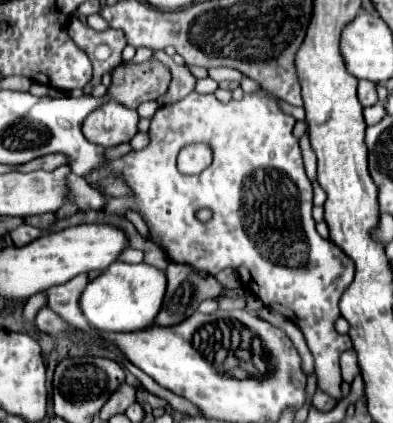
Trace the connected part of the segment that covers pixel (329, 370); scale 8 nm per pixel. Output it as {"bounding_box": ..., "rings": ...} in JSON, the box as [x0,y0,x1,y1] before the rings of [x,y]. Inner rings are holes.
{"bounding_box":[104,90,354,400],"rings":[[[266,90],[246,92],[242,100],[230,100],[226,104],[216,100],[214,94],[204,96],[192,92],[176,104],[158,108],[150,124],[150,144],[144,150],[128,152],[106,166],[110,172],[116,168],[124,174],[134,198],[106,198],[108,204],[104,210],[112,214],[124,214],[126,208],[140,212],[150,228],[150,240],[162,244],[174,262],[190,264],[208,274],[218,274],[228,266],[236,270],[242,286],[258,296],[266,308],[280,312],[300,326],[314,356],[318,388],[341,400],[342,378],[338,360],[342,352],[352,348],[352,342],[346,334],[334,330],[334,320],[340,316],[338,300],[354,278],[354,264],[338,246],[324,240],[314,228],[312,184],[304,174],[302,152],[292,134],[294,124],[296,120],[280,110],[278,98]],[[188,142],[208,142],[214,150],[214,162],[196,176],[184,176],[176,168],[176,156]],[[200,208],[212,210],[210,222],[198,222],[196,210]]]}

